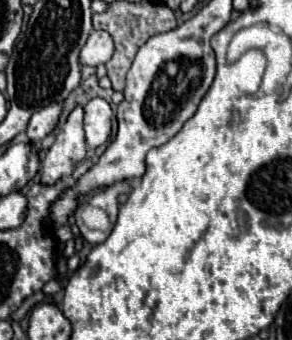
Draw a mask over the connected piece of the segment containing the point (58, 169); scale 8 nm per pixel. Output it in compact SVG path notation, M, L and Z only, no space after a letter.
M75 106L65 124L59 126L53 146L47 150L41 162L41 182L53 184L59 178L67 178L75 164L85 158L87 144L83 132L83 106Z

